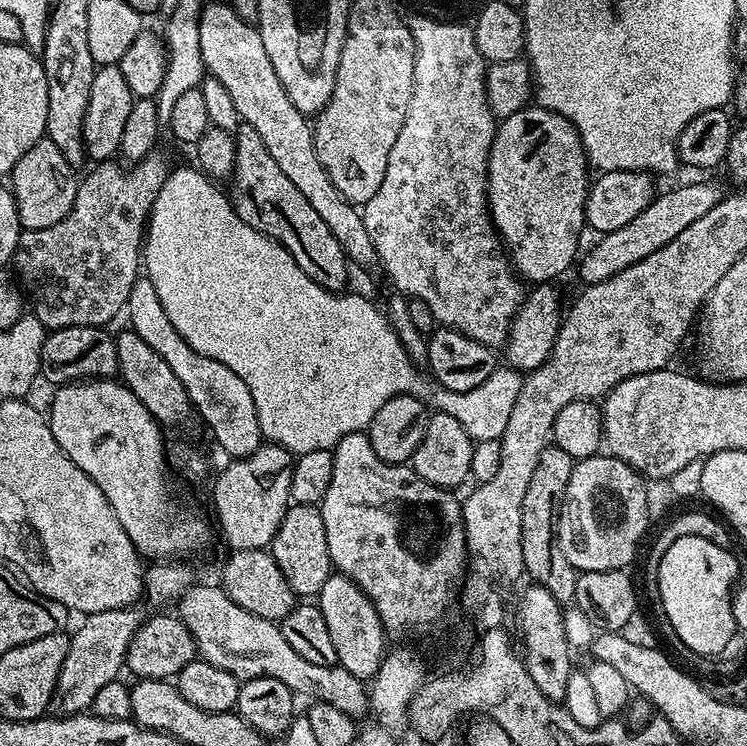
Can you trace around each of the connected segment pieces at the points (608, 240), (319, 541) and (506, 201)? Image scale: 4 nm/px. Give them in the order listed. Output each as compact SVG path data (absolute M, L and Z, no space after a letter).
M702 180L692 182L666 193L659 193L655 200L652 200L646 210L638 214L633 222L627 223L619 230L601 235L588 252L587 250L579 257L576 271L583 281L583 285L597 284L602 280L608 280L617 273L637 264L642 258L656 253L664 245L668 245L687 226L708 214L726 195L726 189L722 183L716 180Z
M292 504L282 518L282 526L274 534L270 551L278 570L286 578L290 590L300 598L319 597L324 583L333 575L330 550L326 546L326 526L322 526L322 514L314 504Z
M529 106L518 110L518 114L503 117L497 123L488 159L488 210L513 269L525 281L552 282L555 276L573 267L581 251L580 231L586 228L584 207L590 183L588 172L590 165L588 155L584 153L582 138L575 126L562 118L562 114L539 106Z

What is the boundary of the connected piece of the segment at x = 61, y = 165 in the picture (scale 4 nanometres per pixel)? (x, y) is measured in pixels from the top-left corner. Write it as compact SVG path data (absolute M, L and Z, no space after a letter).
M47 138L34 142L34 146L18 158L10 173L10 191L18 206L21 229L46 230L46 226L54 226L54 222L62 222L62 218L70 214L76 197L76 172L73 164L62 158L62 150Z

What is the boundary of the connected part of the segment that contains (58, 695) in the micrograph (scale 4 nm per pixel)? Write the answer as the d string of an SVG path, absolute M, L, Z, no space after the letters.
M135 607L111 608L85 615L76 633L71 633L68 641L68 653L59 671L56 692L48 706L51 717L75 716L91 709L94 694L102 690L111 680L121 675L128 659L128 647L139 630L142 616Z

